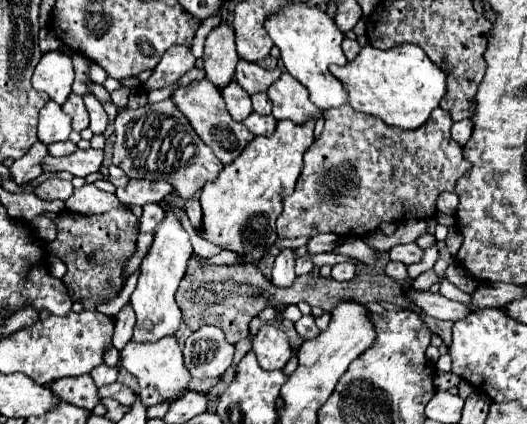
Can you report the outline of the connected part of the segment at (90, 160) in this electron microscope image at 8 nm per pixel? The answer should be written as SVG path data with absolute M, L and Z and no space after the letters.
M76 150L74 154L66 156L66 158L46 158L46 170L52 170L52 172L60 172L60 170L66 170L74 176L88 176L92 172L98 172L100 166L102 166L102 160L104 160L104 152L102 150Z

